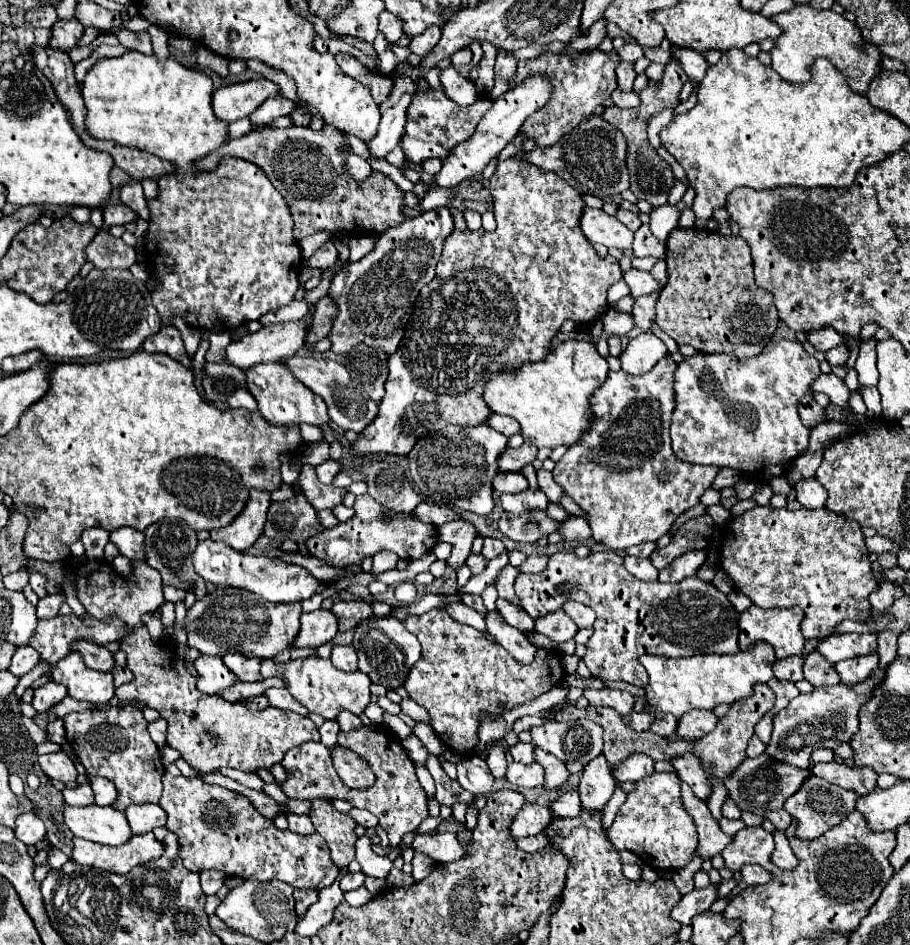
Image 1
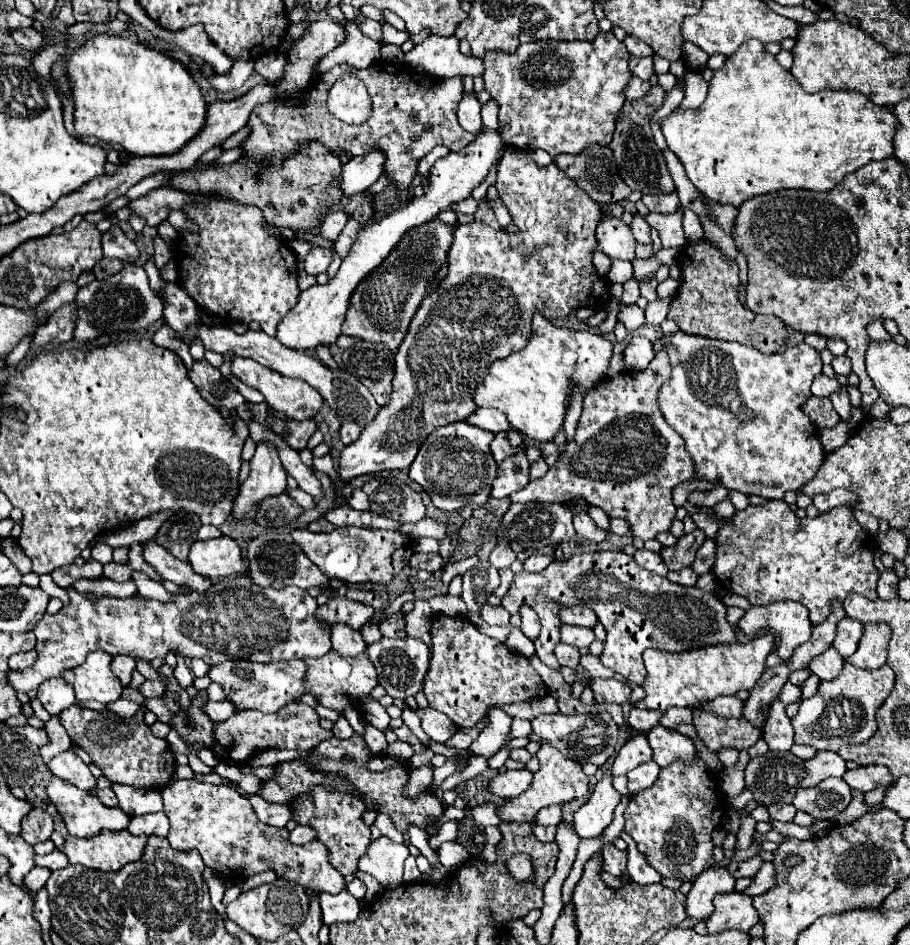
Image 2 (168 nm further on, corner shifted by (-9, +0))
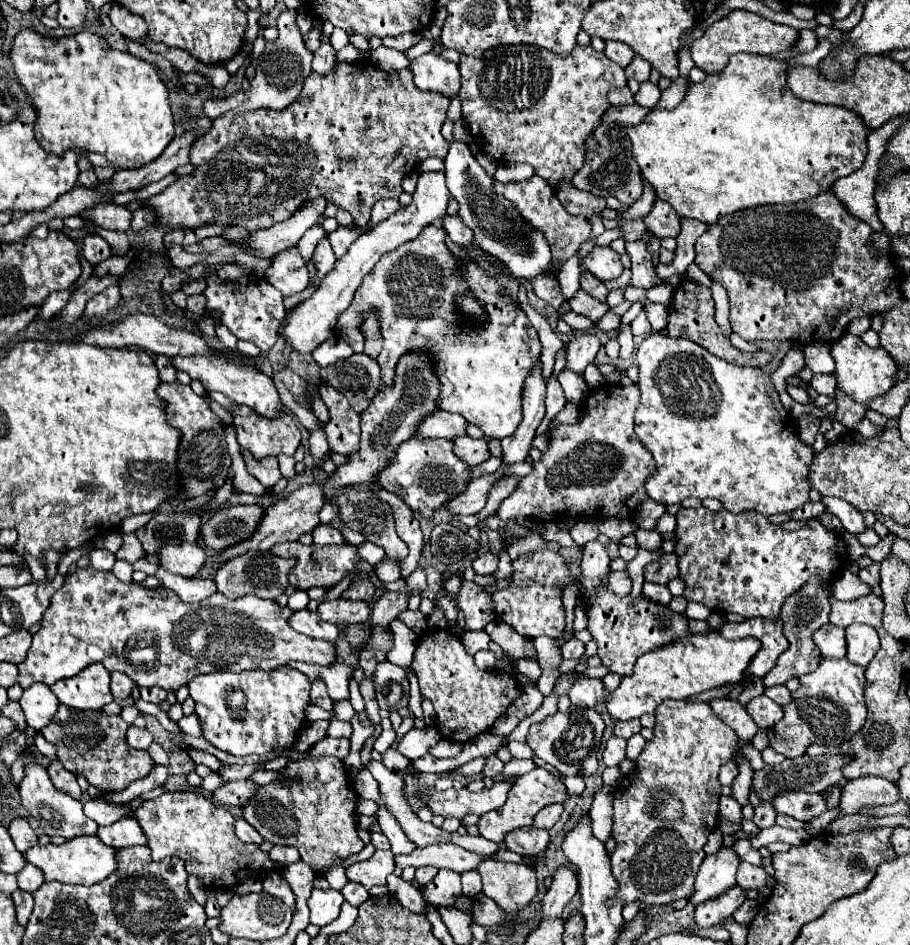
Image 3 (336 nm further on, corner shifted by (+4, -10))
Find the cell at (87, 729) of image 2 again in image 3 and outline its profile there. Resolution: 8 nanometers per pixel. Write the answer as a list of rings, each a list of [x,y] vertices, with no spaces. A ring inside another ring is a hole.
[[[59,705],[53,721],[41,729],[43,737],[55,745],[57,761],[73,773],[87,777],[89,785],[111,793],[125,791],[129,783],[143,779],[153,769],[153,759],[147,751],[131,749],[125,741],[125,723],[119,715],[103,715],[101,711],[73,711],[71,707]]]

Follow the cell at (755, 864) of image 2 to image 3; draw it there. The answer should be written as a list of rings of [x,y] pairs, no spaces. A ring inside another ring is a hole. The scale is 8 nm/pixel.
[[[741,861],[739,871],[737,871],[737,885],[739,887],[743,887],[743,889],[759,889],[759,887],[773,885],[773,883],[775,883],[773,877],[769,877],[763,867],[755,867],[751,863]]]

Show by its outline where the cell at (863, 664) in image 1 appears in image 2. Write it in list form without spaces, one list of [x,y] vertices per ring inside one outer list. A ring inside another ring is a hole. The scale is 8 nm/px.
[[[866,623],[856,653],[848,657],[850,663],[856,663],[856,667],[866,667],[866,669],[882,667],[886,663],[890,635],[892,629],[886,623]]]

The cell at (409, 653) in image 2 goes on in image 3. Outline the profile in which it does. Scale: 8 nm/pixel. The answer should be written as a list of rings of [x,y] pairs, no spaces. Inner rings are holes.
[[[391,661],[377,663],[373,673],[373,685],[377,691],[377,701],[381,709],[399,711],[409,703],[409,679],[405,669]]]

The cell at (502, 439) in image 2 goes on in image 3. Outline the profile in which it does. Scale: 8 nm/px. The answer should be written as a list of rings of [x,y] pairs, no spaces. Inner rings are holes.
[[[459,437],[459,439],[455,439],[453,443],[455,443],[455,449],[453,449],[453,451],[455,451],[467,465],[471,465],[471,467],[477,467],[477,465],[485,463],[485,461],[491,457],[485,439],[475,441],[475,439],[471,439],[471,437]]]

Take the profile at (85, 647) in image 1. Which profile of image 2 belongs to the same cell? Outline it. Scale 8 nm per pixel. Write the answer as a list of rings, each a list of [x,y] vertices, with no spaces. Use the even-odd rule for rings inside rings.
[[[116,655],[112,659],[112,669],[118,675],[118,679],[122,681],[122,685],[128,687],[130,681],[132,681],[132,671],[136,669],[136,661],[130,659],[128,655]]]

